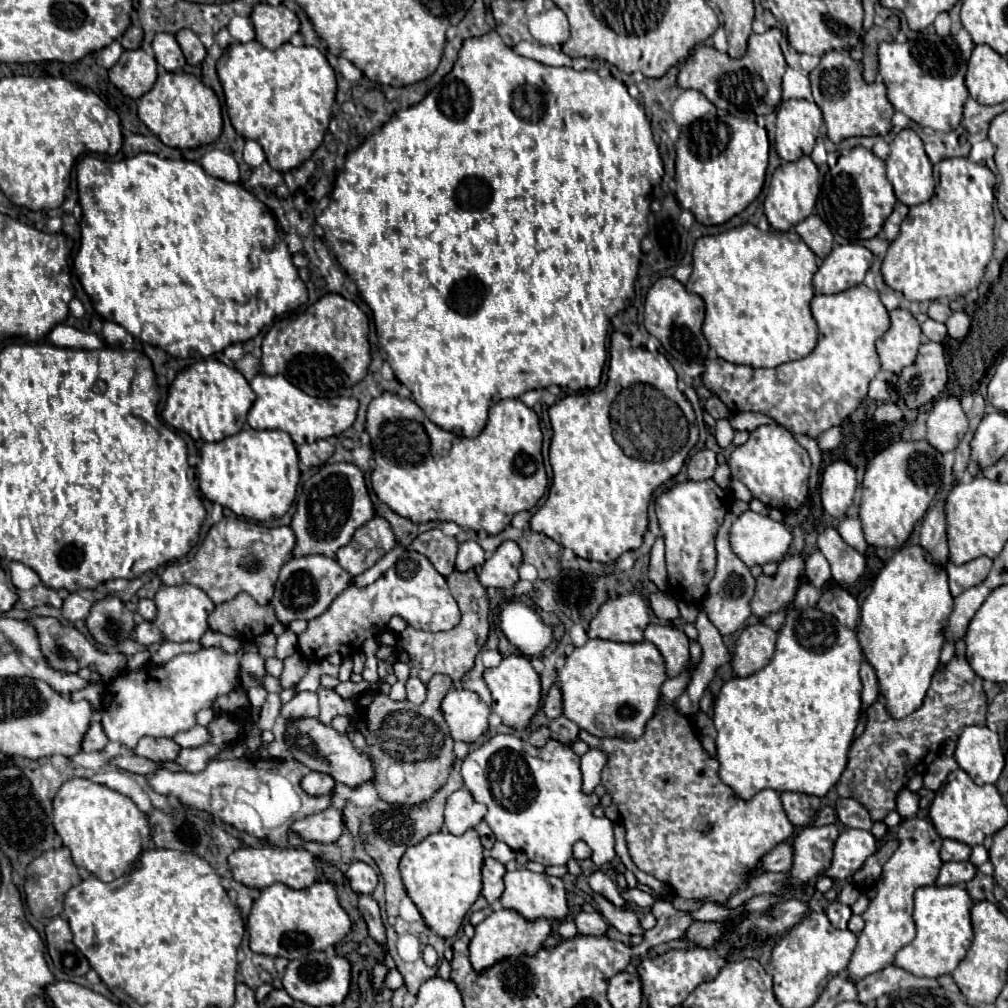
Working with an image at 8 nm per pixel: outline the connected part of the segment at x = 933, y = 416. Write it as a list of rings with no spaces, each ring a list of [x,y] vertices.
[[[940,398],[934,402],[928,420],[926,420],[928,432],[926,440],[938,450],[938,452],[952,452],[956,450],[958,442],[968,430],[966,414],[960,408],[958,398]]]

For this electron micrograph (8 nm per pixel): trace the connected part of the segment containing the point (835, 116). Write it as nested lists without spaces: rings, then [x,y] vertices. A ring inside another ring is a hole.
[[[826,52],[820,64],[810,72],[812,96],[824,114],[828,138],[838,144],[852,136],[886,136],[892,128],[894,106],[886,96],[884,84],[866,84],[862,78],[862,62],[842,52]]]

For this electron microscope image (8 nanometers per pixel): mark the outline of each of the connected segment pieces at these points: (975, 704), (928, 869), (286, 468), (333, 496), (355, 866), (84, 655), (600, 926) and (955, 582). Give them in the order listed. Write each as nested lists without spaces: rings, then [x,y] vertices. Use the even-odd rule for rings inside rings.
[[[954,654],[954,658],[938,666],[932,686],[926,692],[924,704],[900,720],[892,718],[886,700],[878,694],[876,702],[868,708],[868,724],[858,740],[854,740],[848,756],[848,766],[836,784],[840,798],[858,800],[868,812],[872,822],[884,822],[888,812],[896,810],[898,792],[906,788],[910,772],[924,774],[928,766],[940,756],[946,740],[956,740],[966,726],[984,726],[986,722],[986,694],[982,678],[970,668],[968,660]]]
[[[920,816],[902,820],[902,824],[896,828],[896,840],[898,848],[886,860],[880,884],[876,884],[876,898],[870,900],[868,910],[862,914],[866,926],[858,936],[858,946],[848,964],[848,978],[852,978],[854,982],[892,964],[896,952],[912,942],[912,938],[916,936],[916,926],[912,920],[914,890],[920,886],[936,884],[936,878],[942,868],[940,860],[942,838],[930,820]]]
[[[242,430],[236,436],[228,436],[220,442],[206,442],[200,454],[200,464],[196,466],[198,486],[202,494],[210,502],[218,502],[224,508],[230,508],[236,516],[254,518],[256,522],[264,522],[270,518],[282,518],[296,496],[296,488],[300,482],[298,468],[298,452],[292,446],[292,438],[282,430]]]
[[[348,462],[324,464],[308,482],[304,482],[302,494],[298,496],[296,514],[290,524],[296,536],[296,548],[292,556],[300,558],[308,554],[324,554],[334,558],[338,548],[352,540],[356,528],[364,526],[372,518],[374,506],[360,468]]]
[[[354,860],[346,872],[348,880],[350,880],[350,886],[354,892],[358,894],[372,894],[372,890],[376,888],[378,884],[378,876],[376,872],[366,864],[366,862],[360,862],[360,860]]]
[[[32,618],[30,624],[38,630],[38,638],[40,638],[40,646],[42,652],[46,656],[46,660],[50,662],[52,668],[64,670],[64,672],[78,672],[80,668],[88,668],[94,666],[94,670],[102,676],[102,680],[110,680],[116,676],[116,668],[118,670],[126,670],[128,664],[128,656],[122,652],[102,652],[98,650],[82,632],[78,632],[74,626],[62,626],[56,618]]]
[[[580,912],[574,922],[576,922],[580,934],[588,934],[588,936],[606,936],[608,928],[610,928],[610,924],[604,920],[604,916],[600,912],[592,912],[592,914]]]
[[[980,556],[976,560],[960,564],[960,566],[948,562],[946,564],[946,572],[948,572],[952,596],[958,596],[964,590],[982,584],[986,580],[986,576],[988,576],[990,570],[992,570],[992,560],[986,558],[986,556]]]

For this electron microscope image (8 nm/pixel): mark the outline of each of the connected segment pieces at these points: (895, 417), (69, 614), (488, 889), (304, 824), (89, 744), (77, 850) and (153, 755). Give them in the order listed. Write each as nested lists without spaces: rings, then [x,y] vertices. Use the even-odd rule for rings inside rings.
[[[886,402],[882,406],[878,406],[878,410],[874,412],[874,422],[898,422],[902,420],[902,410],[896,402]]]
[[[72,592],[66,600],[64,600],[64,606],[62,606],[62,616],[70,622],[76,622],[76,620],[84,620],[88,616],[92,608],[92,602],[84,600],[78,592]]]
[[[486,850],[484,852],[484,866],[482,866],[482,882],[484,882],[482,896],[486,896],[486,900],[490,904],[496,902],[504,892],[504,872],[506,872],[504,864],[494,860],[490,856],[490,852]]]
[[[330,806],[318,814],[312,814],[308,818],[296,820],[290,826],[290,830],[296,832],[298,836],[302,836],[306,842],[314,840],[314,842],[324,842],[324,844],[336,842],[338,836],[342,834],[342,828],[344,828],[342,816],[334,806]]]
[[[92,722],[84,740],[82,740],[82,752],[100,752],[108,744],[108,736],[104,734],[104,728],[100,722]]]
[[[70,778],[60,786],[54,798],[52,822],[64,846],[72,852],[74,864],[104,882],[128,874],[150,842],[148,816],[128,796],[86,778]]]
[[[142,738],[138,742],[138,746],[134,748],[134,752],[138,756],[144,756],[148,760],[154,762],[166,762],[166,760],[176,760],[176,756],[180,754],[180,746],[172,740],[172,738]]]

